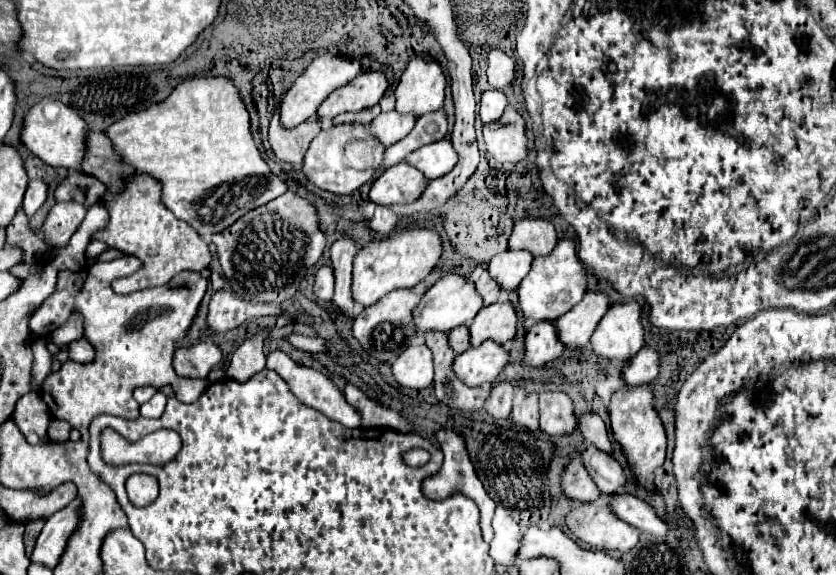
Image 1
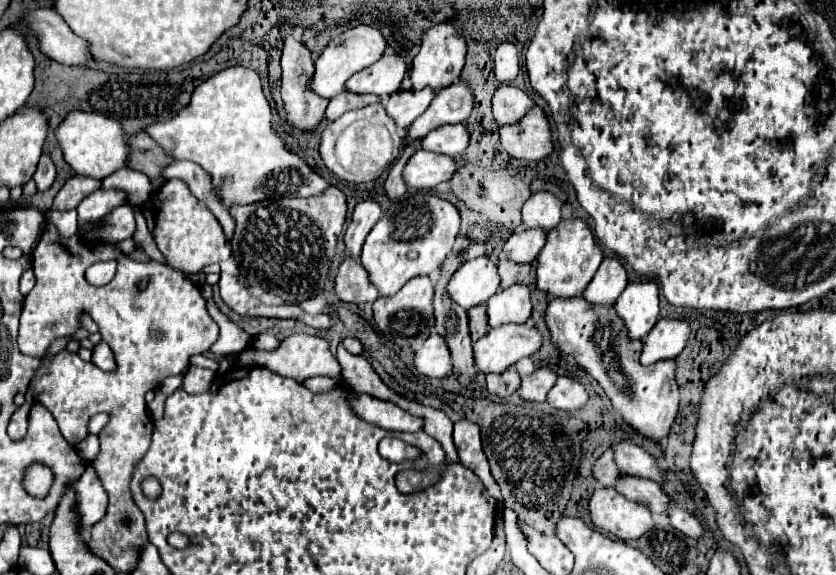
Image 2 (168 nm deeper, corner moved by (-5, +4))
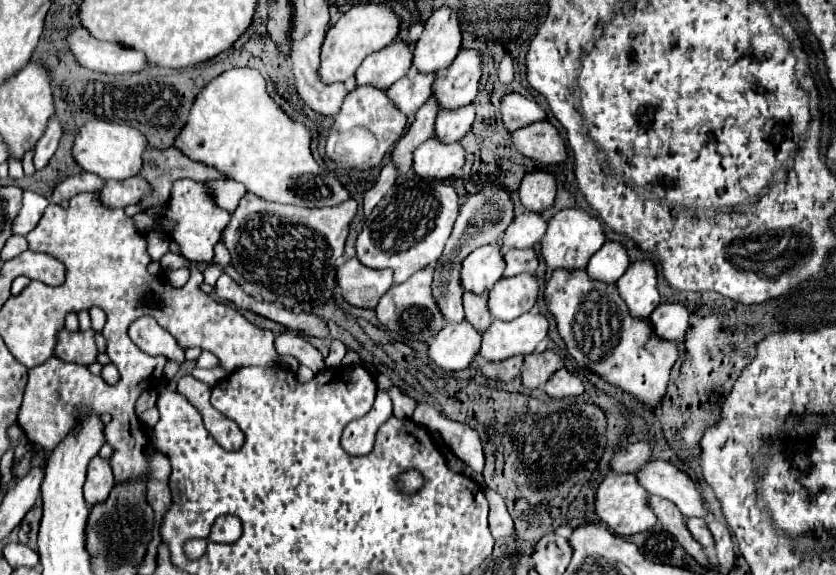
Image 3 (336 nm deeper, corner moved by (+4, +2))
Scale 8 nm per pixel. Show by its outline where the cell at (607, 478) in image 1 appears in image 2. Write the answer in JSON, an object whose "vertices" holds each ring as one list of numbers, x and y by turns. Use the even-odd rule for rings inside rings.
{"vertices":[[620,474,618,482,614,484,614,490,618,490,622,496,630,498,632,502,638,502,646,506,652,514,666,514,670,508,670,498,660,490,660,486,650,478,638,478]]}

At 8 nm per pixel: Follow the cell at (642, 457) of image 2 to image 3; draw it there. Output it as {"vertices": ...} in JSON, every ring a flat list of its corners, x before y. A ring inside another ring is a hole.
{"vertices":[[651,460,637,470,637,478,655,496,671,500,683,516,705,518,709,514,693,478,669,462]]}

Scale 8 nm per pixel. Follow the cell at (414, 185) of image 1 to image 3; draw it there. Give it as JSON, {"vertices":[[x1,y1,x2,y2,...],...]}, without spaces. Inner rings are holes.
{"vertices":[[437,138,423,142,415,150,413,168,423,178,447,180,457,174,457,170,465,164,465,148,461,142,445,144]]}

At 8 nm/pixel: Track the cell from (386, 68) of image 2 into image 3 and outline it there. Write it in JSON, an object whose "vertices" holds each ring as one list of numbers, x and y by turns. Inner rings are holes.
{"vertices":[[397,38,389,46,369,54,357,70,357,84,371,84,387,90,399,78,407,76,413,62,413,46]]}

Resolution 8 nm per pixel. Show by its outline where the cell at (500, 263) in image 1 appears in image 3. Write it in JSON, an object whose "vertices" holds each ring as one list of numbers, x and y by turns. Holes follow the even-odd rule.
{"vertices":[[523,212,505,230,505,248,533,248,547,232,547,220,541,214]]}

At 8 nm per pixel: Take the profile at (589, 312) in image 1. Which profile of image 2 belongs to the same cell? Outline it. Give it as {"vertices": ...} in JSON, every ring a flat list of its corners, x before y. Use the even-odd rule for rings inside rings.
{"vertices":[[604,258,598,272,594,274,590,286,586,286,582,298,588,304,600,304,600,306,614,306,616,298,622,294,622,290,628,286,626,270,618,260]]}

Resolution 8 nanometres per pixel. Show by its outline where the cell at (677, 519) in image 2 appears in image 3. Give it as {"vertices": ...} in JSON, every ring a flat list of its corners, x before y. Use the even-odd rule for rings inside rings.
{"vertices":[[685,518,685,524,689,528,689,532,693,534,693,538,703,546,703,548,711,548,713,546,713,536,705,524,703,518]]}

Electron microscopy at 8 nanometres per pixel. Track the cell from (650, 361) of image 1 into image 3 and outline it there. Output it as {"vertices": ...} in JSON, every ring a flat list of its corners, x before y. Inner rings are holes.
{"vertices":[[661,302,649,320,659,338,681,342,687,330,687,316,689,312,683,302]]}

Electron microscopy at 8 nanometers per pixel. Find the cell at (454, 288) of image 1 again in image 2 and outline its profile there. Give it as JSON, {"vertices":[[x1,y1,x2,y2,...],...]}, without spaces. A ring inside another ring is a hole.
{"vertices":[[478,256,466,260,452,274,446,292,454,304,470,310,494,296,498,292,498,284,500,278,496,274,496,264,488,256]]}

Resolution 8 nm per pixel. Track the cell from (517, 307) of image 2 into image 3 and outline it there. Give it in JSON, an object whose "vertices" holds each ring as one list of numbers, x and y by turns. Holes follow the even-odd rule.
{"vertices":[[533,274,501,278,489,290,489,310,497,320,515,320,529,312,539,296,539,282]]}

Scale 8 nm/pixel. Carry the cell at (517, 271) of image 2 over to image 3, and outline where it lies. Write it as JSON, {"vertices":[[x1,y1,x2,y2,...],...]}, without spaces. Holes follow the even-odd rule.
{"vertices":[[509,248,505,250,505,278,517,276,521,272,535,272,539,266,539,256,533,248]]}

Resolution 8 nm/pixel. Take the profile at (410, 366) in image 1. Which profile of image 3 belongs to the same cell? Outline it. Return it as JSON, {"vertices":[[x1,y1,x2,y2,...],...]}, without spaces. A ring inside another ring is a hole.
{"vertices":[[467,320,461,324,445,324,437,338,429,344,429,358,443,370,467,368,481,348,481,332]]}

